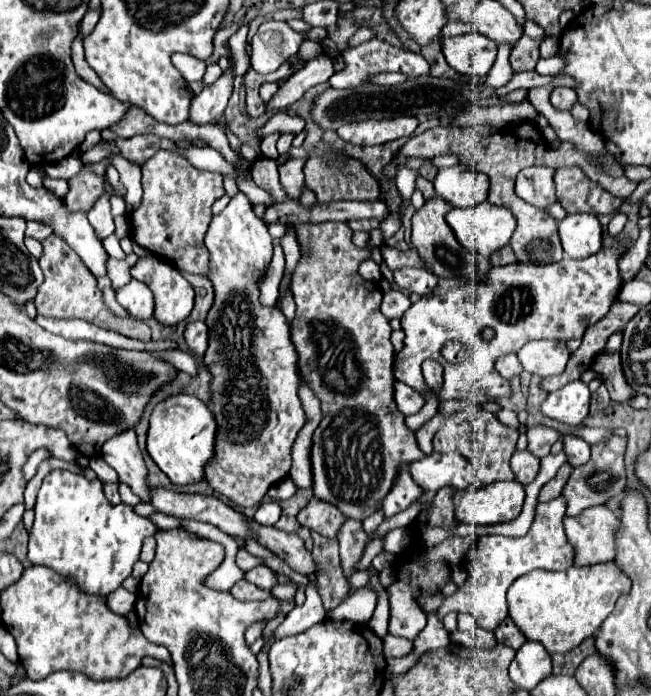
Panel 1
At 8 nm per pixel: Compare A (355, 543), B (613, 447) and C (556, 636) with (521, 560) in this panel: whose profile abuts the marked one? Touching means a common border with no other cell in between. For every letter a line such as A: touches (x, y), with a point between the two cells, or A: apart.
A: apart
B: touches (566, 504)
C: touches (526, 573)

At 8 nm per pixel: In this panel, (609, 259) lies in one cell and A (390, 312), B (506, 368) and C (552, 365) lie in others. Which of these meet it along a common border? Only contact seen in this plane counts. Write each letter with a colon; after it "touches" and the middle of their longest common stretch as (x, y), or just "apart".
A: touches (406, 311)
B: touches (495, 362)
C: touches (540, 339)

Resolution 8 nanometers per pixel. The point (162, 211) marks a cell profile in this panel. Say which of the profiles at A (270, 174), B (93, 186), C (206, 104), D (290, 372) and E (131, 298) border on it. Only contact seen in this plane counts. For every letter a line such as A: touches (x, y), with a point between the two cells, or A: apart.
A: apart
B: apart
C: apart
D: touches (206, 247)
E: apart

